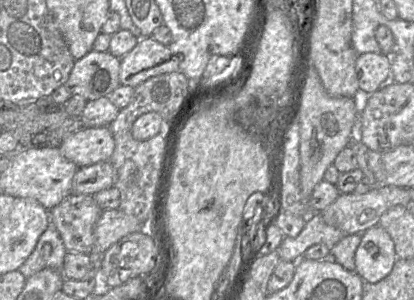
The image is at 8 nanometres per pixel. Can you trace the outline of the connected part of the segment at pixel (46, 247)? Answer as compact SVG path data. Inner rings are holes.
M50 220L33 252L18 270L26 279L45 268L63 273L63 262L66 253L67 250L63 240L56 226Z

